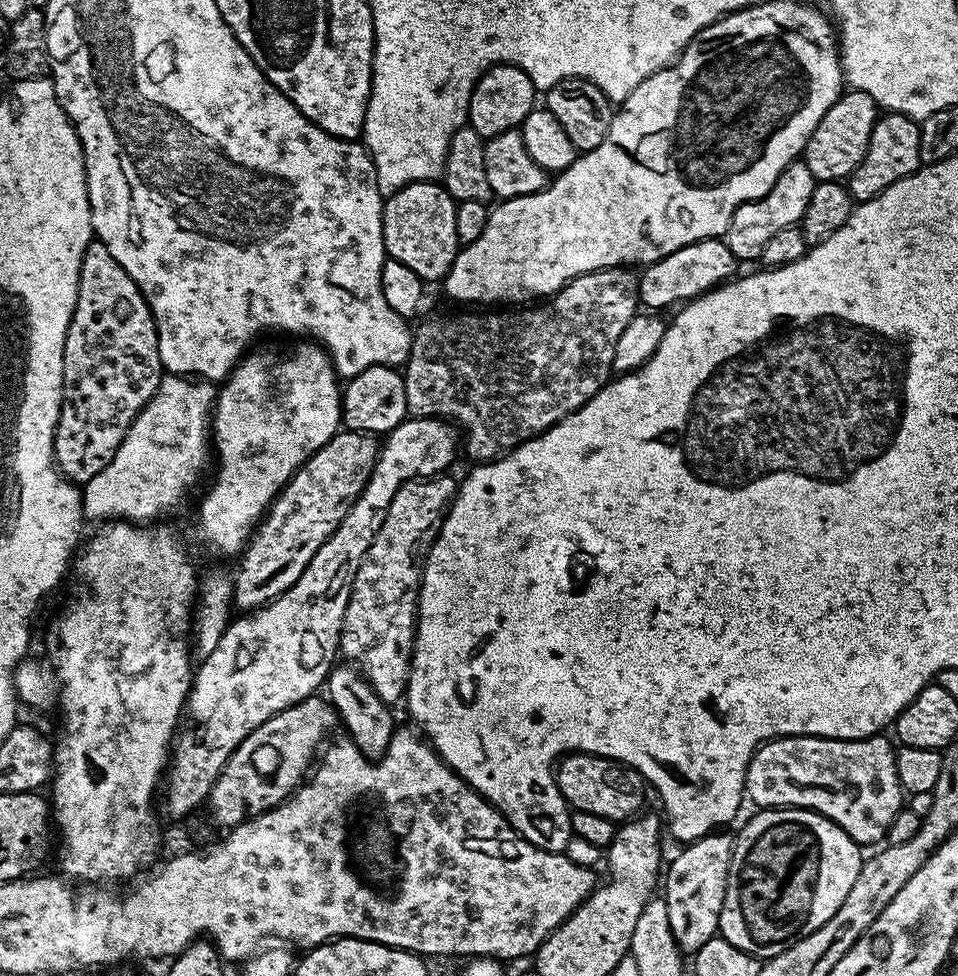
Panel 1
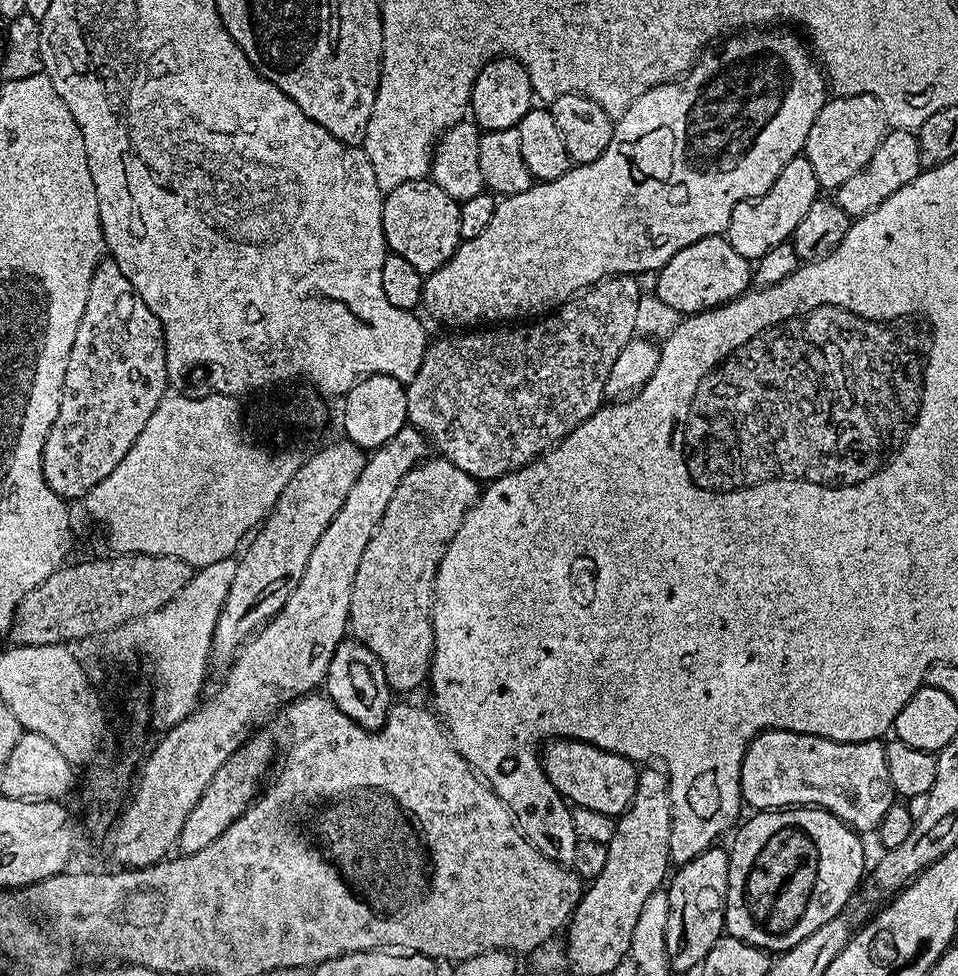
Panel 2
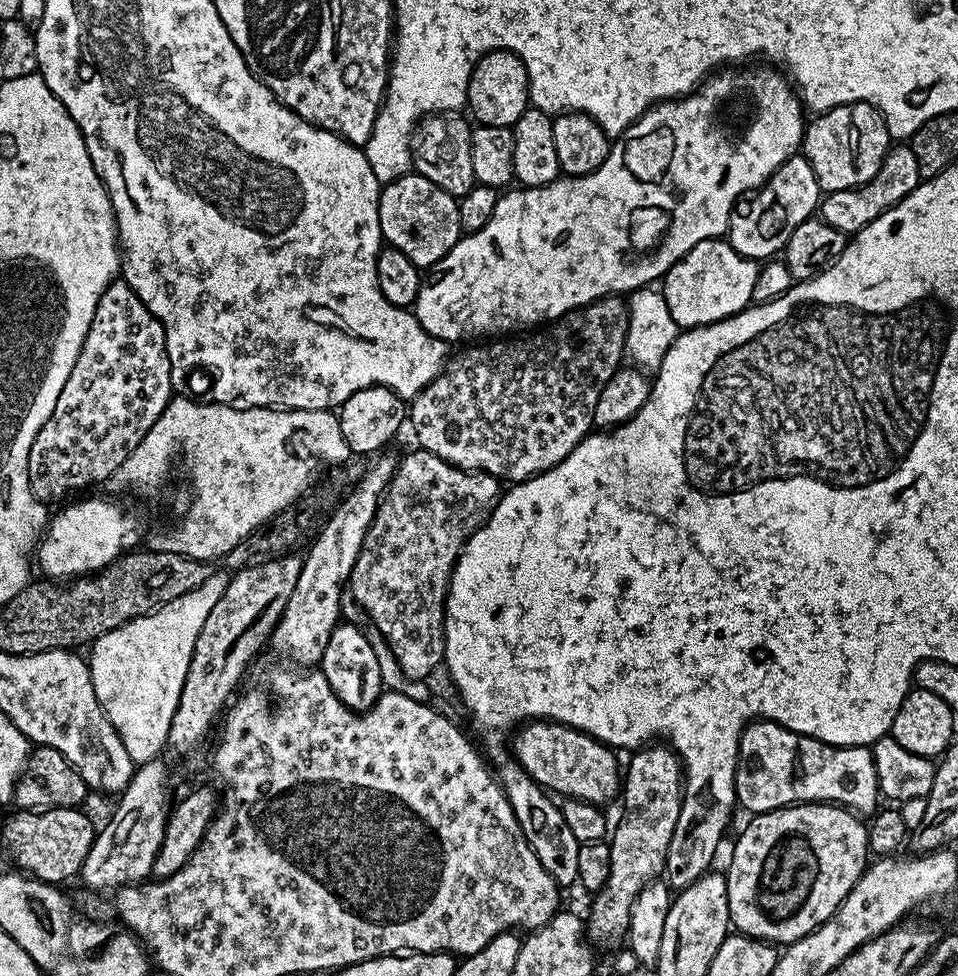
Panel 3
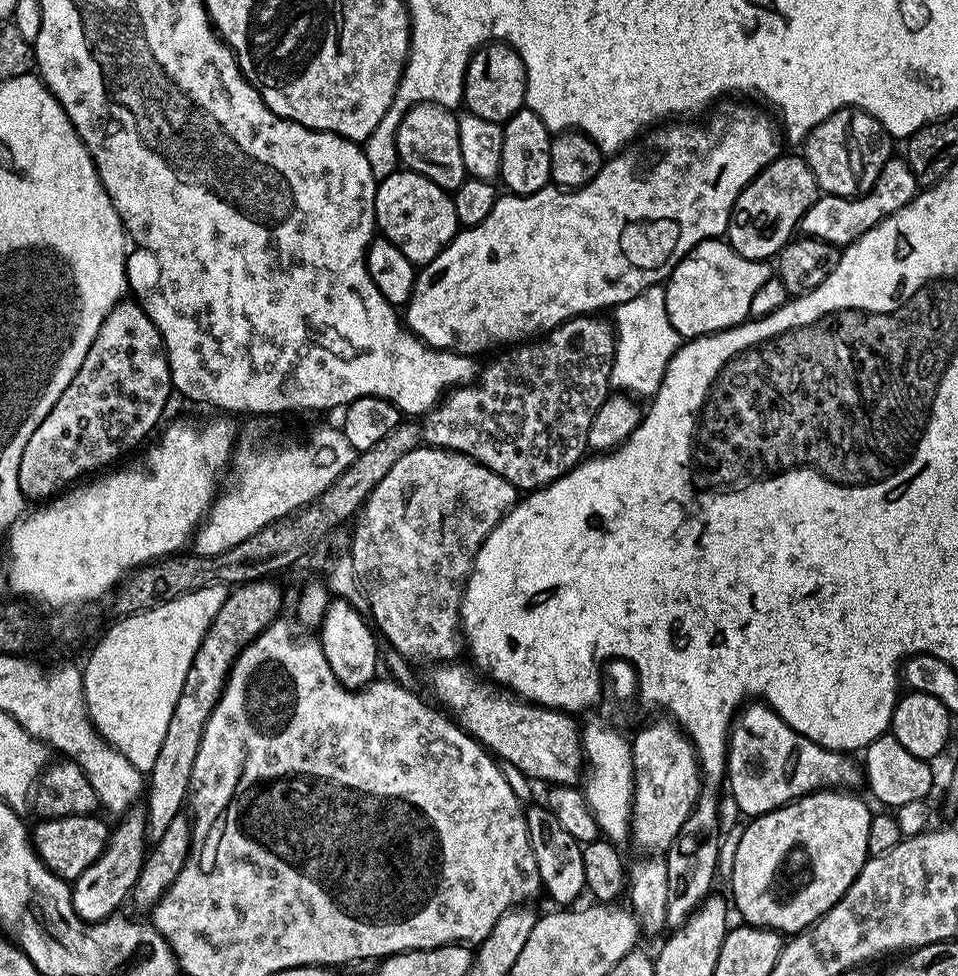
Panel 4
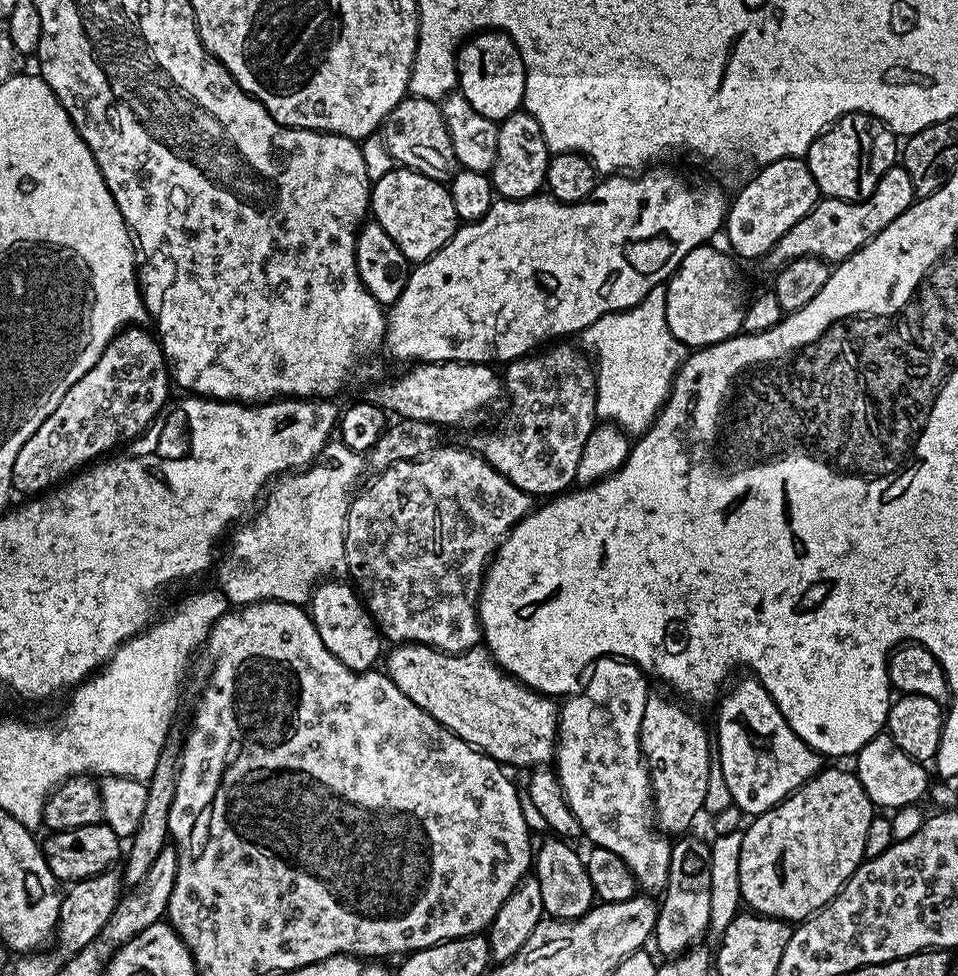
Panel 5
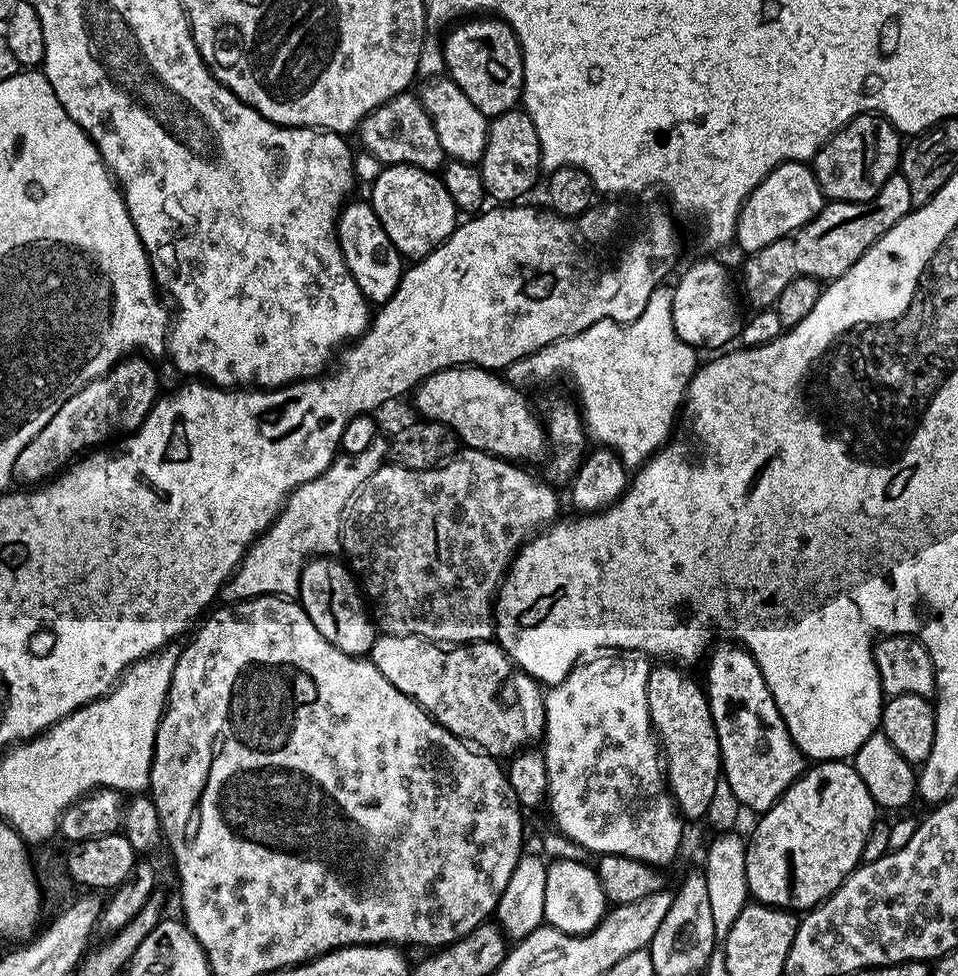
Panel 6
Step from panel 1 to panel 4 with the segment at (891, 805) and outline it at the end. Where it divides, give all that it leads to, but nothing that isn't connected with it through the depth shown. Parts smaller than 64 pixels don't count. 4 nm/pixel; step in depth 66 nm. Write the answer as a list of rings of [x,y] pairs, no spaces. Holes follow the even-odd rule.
[[[752,702],[737,711],[728,733],[726,785],[745,817],[755,818],[783,808],[810,792],[856,790],[859,784],[861,787],[862,768],[852,758],[806,739],[767,704]]]

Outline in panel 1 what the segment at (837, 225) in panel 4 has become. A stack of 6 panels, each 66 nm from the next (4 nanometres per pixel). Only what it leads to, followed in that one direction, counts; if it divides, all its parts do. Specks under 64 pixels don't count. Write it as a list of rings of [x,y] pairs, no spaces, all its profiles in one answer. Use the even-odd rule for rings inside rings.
[[[885,111],[870,134],[870,146],[862,162],[847,177],[846,187],[853,201],[869,200],[894,182],[912,176],[922,167],[920,162],[920,124],[908,116]]]

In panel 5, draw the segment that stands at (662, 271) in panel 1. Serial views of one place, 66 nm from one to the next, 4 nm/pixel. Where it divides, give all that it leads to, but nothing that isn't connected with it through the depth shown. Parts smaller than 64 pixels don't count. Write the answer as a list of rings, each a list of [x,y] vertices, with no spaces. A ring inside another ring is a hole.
[[[707,243],[690,250],[666,281],[667,325],[688,350],[709,348],[737,335],[744,327],[744,280],[736,269],[737,261],[727,251],[719,252],[712,247]]]

